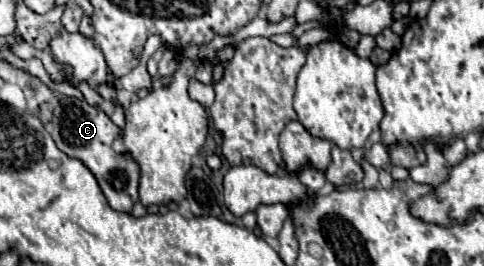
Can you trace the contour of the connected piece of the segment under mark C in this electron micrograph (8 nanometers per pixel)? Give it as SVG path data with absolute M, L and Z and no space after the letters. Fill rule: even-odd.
M64 97L54 109L52 125L54 125L52 139L56 141L58 149L64 151L68 157L80 159L92 171L112 209L130 213L134 203L138 201L140 167L138 163L134 163L134 159L130 159L130 155L116 153L112 149L112 143L122 135L122 129L114 125L104 111L88 105L86 101L68 99L68 97Z

